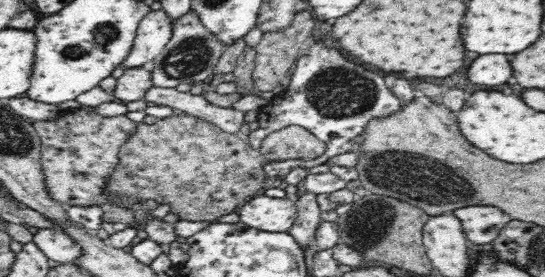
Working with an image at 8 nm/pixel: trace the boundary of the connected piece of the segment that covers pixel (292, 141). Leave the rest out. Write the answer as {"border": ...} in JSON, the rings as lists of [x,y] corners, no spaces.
{"border":[[[175,113],[170,117],[165,117],[164,119],[159,119],[154,124],[139,123],[138,128],[135,133],[130,136],[130,139],[121,147],[119,151],[119,165],[115,168],[113,176],[111,176],[108,185],[106,186],[107,193],[112,193],[114,196],[120,196],[122,198],[121,207],[127,209],[133,209],[133,204],[139,202],[139,200],[156,200],[158,204],[170,204],[172,212],[175,212],[177,216],[180,216],[182,220],[191,220],[191,222],[197,222],[197,220],[215,220],[223,214],[231,214],[237,206],[240,204],[245,204],[249,196],[255,197],[259,191],[266,188],[268,181],[266,180],[266,173],[263,171],[264,162],[269,162],[269,160],[289,160],[291,158],[317,158],[325,152],[325,143],[321,142],[312,132],[305,130],[303,127],[291,126],[278,131],[273,131],[270,135],[267,135],[262,146],[258,149],[251,147],[250,143],[246,141],[243,137],[237,137],[237,135],[227,134],[225,131],[219,129],[219,127],[205,121],[205,119],[188,115],[187,113]]]}

